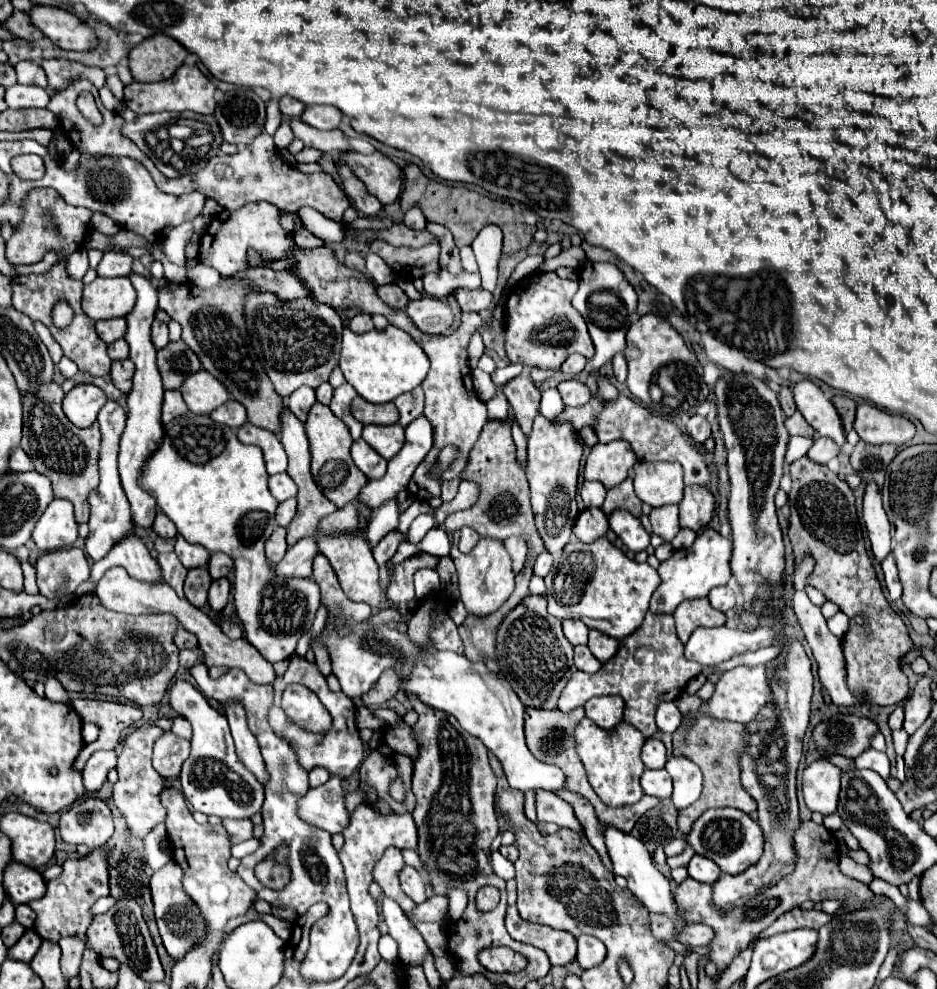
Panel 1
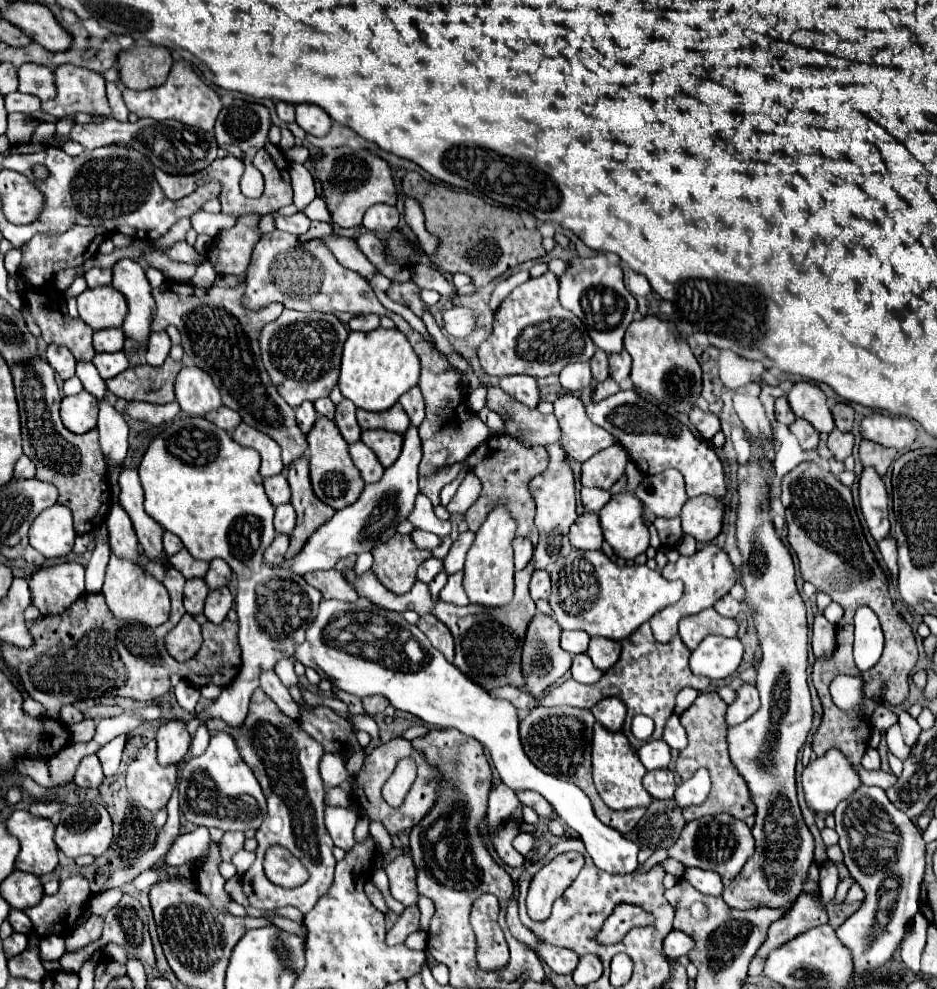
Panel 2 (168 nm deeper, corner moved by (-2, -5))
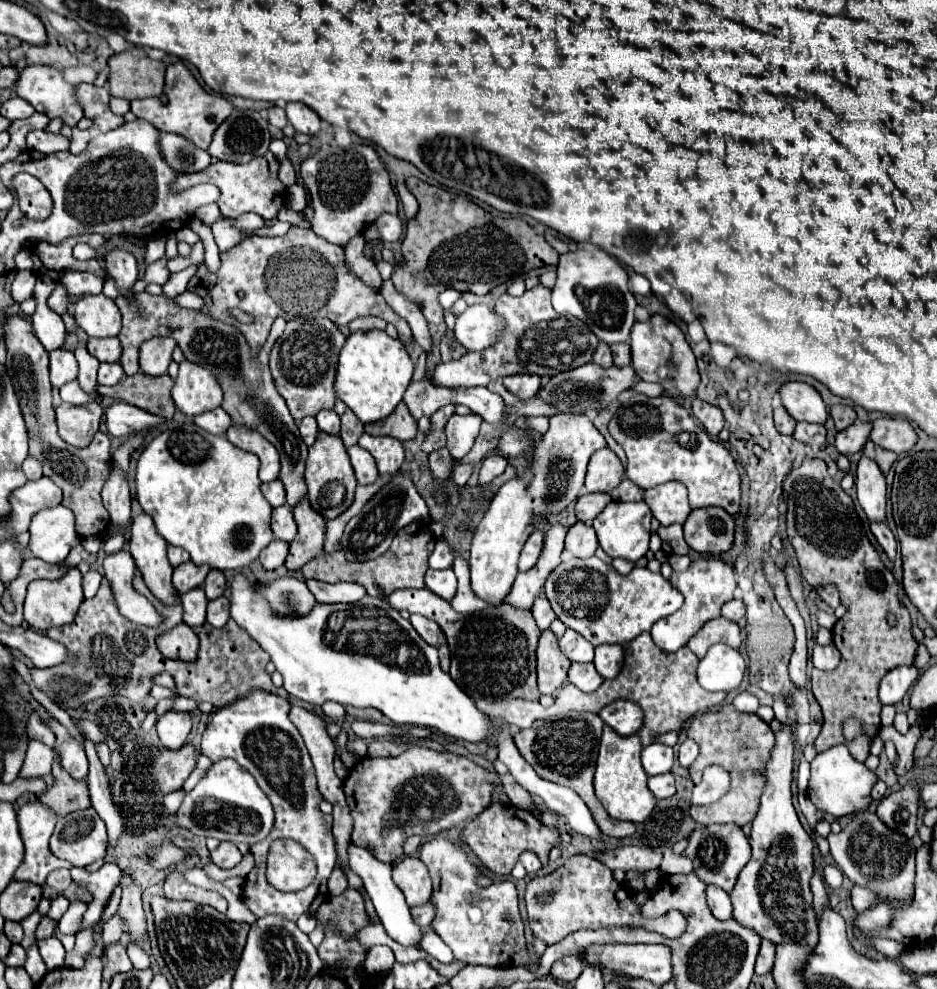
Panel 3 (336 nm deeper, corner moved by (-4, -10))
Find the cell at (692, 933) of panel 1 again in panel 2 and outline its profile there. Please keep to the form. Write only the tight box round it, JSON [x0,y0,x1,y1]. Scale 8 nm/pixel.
[663,931,693,961]

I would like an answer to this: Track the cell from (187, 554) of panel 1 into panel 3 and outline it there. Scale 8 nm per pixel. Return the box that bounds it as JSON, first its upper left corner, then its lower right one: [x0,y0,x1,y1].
[173,562,211,594]

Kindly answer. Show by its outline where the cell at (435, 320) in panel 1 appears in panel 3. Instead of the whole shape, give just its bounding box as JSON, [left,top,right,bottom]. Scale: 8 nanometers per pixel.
[455,304,501,350]

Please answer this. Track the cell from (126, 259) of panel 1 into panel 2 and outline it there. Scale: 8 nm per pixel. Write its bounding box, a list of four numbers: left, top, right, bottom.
[85,269,111,287]

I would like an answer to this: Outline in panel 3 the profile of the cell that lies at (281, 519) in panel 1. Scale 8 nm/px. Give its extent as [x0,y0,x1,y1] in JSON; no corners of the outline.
[271,506,297,542]

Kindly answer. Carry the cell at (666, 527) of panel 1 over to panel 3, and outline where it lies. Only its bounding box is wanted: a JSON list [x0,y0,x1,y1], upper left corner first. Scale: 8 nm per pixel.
[657,524,689,554]

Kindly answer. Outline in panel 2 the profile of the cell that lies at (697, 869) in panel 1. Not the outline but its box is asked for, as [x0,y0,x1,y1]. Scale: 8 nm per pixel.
[685,869,723,897]

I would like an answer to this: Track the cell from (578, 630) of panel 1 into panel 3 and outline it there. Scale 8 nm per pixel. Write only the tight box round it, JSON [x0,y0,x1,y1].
[559,630,593,662]

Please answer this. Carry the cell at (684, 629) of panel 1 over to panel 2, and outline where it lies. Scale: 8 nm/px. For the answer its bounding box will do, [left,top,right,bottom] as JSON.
[679,609,737,651]

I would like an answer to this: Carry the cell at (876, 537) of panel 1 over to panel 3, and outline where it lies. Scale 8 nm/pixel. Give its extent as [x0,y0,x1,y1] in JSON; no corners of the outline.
[855,456,887,522]

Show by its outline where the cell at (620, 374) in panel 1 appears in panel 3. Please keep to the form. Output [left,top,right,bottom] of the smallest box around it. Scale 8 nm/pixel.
[611,344,631,366]

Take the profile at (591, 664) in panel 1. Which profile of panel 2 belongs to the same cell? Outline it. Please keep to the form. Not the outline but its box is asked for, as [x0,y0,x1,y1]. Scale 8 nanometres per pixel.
[571,655,601,685]

